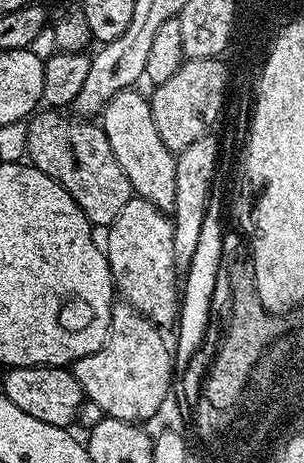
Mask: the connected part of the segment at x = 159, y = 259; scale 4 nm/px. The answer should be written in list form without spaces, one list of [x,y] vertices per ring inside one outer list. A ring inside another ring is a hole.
[[[132,197],[120,217],[105,228],[104,250],[117,294],[130,303],[145,319],[159,329],[173,324],[179,316],[180,271],[172,257],[171,216],[161,211],[152,201]]]

